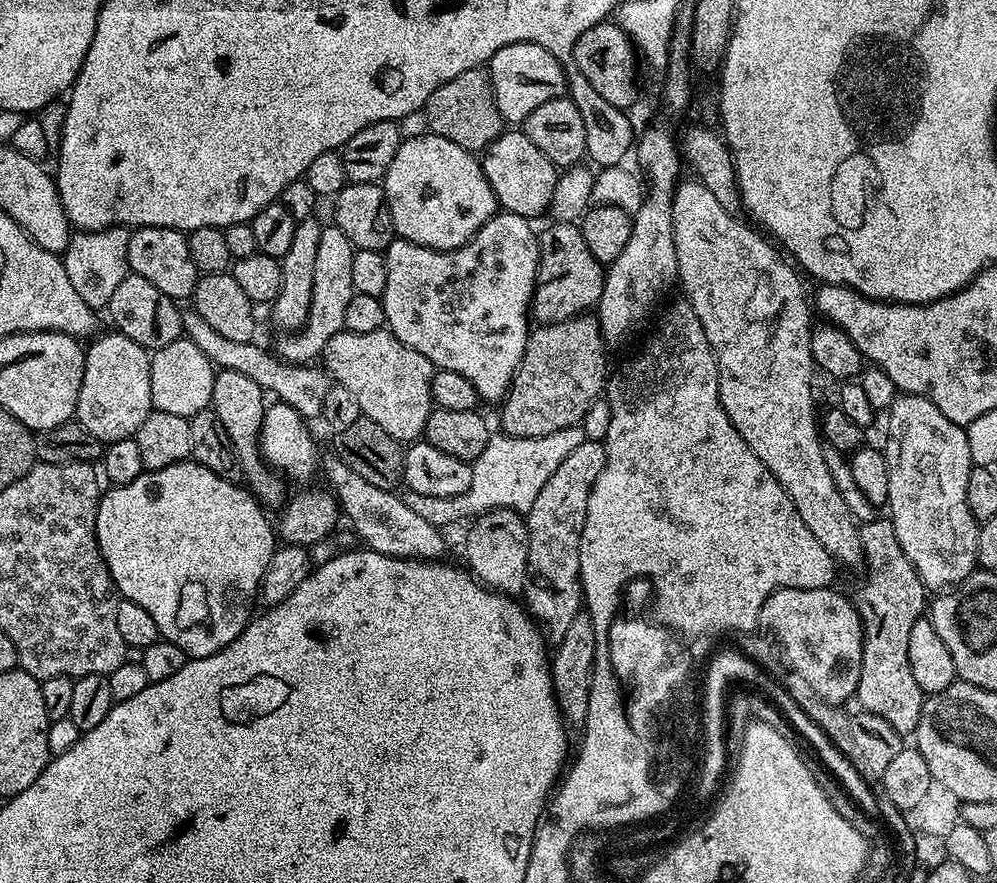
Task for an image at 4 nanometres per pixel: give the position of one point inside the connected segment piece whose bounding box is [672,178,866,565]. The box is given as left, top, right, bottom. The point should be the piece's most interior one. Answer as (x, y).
(751, 304)

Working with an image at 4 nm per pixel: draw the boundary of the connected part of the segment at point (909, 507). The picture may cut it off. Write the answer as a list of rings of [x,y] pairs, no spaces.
[[[897,395],[886,417],[888,437],[882,443],[890,474],[886,508],[892,511],[890,519],[898,546],[929,593],[955,589],[978,568],[980,530],[966,502],[966,486],[970,486],[974,467],[967,431],[950,422],[925,396]]]

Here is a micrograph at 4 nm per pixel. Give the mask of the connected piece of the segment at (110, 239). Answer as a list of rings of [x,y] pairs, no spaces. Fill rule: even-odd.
[[[113,226],[94,232],[80,230],[73,233],[67,250],[62,254],[66,274],[69,275],[74,290],[93,310],[107,307],[110,295],[114,294],[115,287],[118,286],[119,282],[122,282],[122,278],[129,275],[130,236],[129,229],[124,226]]]

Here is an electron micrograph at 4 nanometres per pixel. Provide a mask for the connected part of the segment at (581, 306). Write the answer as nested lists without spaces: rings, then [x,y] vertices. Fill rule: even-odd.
[[[552,222],[549,225],[538,236],[540,261],[530,313],[531,319],[537,325],[553,324],[587,313],[602,298],[606,273],[605,265],[598,258],[594,258],[594,254],[590,254],[590,246],[586,246],[586,238],[575,223]]]

